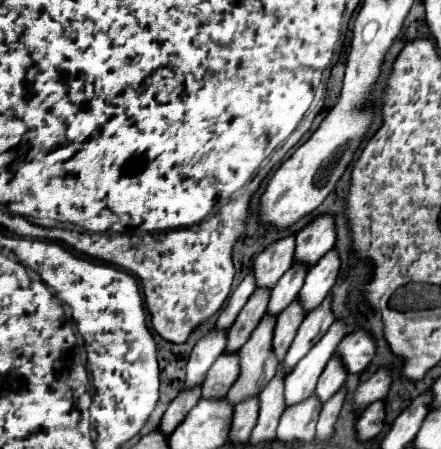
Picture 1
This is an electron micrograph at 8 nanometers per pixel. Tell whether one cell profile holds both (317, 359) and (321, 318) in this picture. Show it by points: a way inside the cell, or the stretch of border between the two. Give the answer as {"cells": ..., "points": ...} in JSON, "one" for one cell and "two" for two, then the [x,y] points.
{"cells":"two","points":[[285,376],[289,375],[295,369],[295,366],[307,356],[311,348],[314,348],[315,344],[323,338],[331,324],[333,324],[333,320]]}

